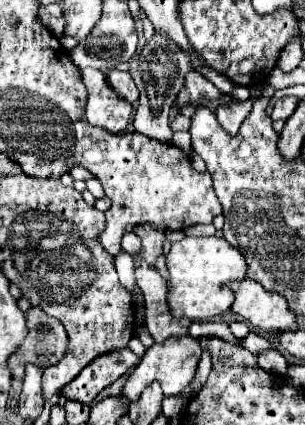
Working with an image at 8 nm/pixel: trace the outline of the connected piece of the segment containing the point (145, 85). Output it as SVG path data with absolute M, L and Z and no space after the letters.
M155 30L151 42L145 42L143 50L137 52L127 62L127 70L131 72L131 76L139 88L139 94L141 94L139 108L137 108L137 114L133 120L135 132L159 142L171 142L173 132L169 128L169 110L175 102L177 92L185 86L185 76L189 72L193 72L187 56L183 56L183 50L179 50L179 46L175 42L167 40L163 36L163 32Z

